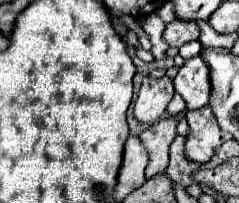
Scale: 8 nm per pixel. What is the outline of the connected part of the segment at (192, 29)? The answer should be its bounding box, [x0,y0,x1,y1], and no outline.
[164,21,198,47]

